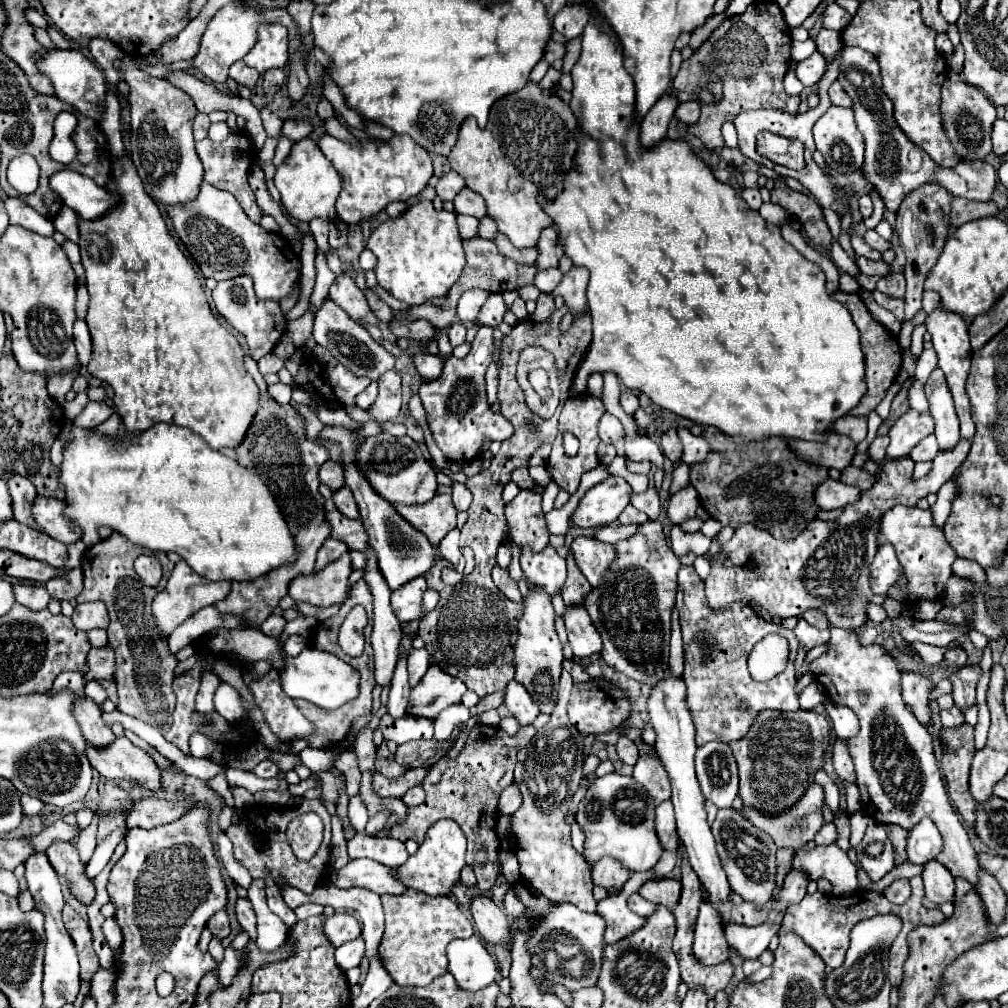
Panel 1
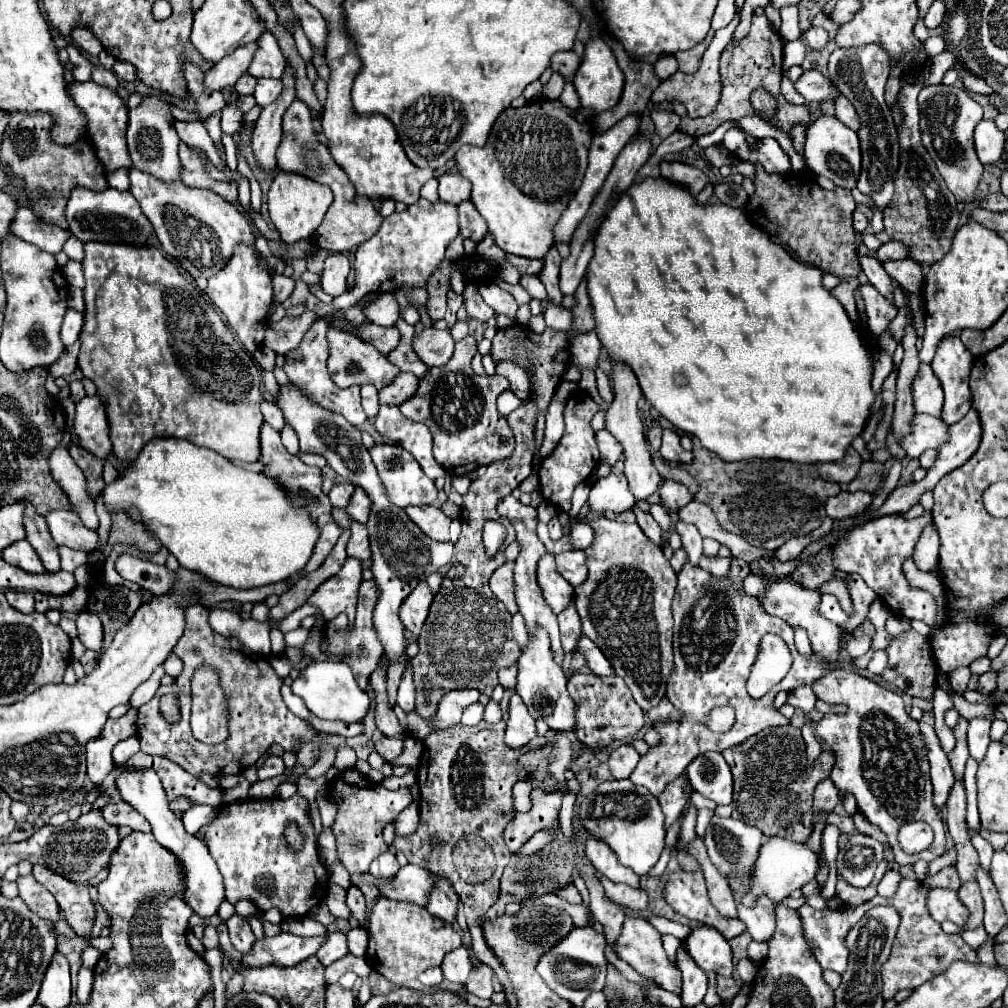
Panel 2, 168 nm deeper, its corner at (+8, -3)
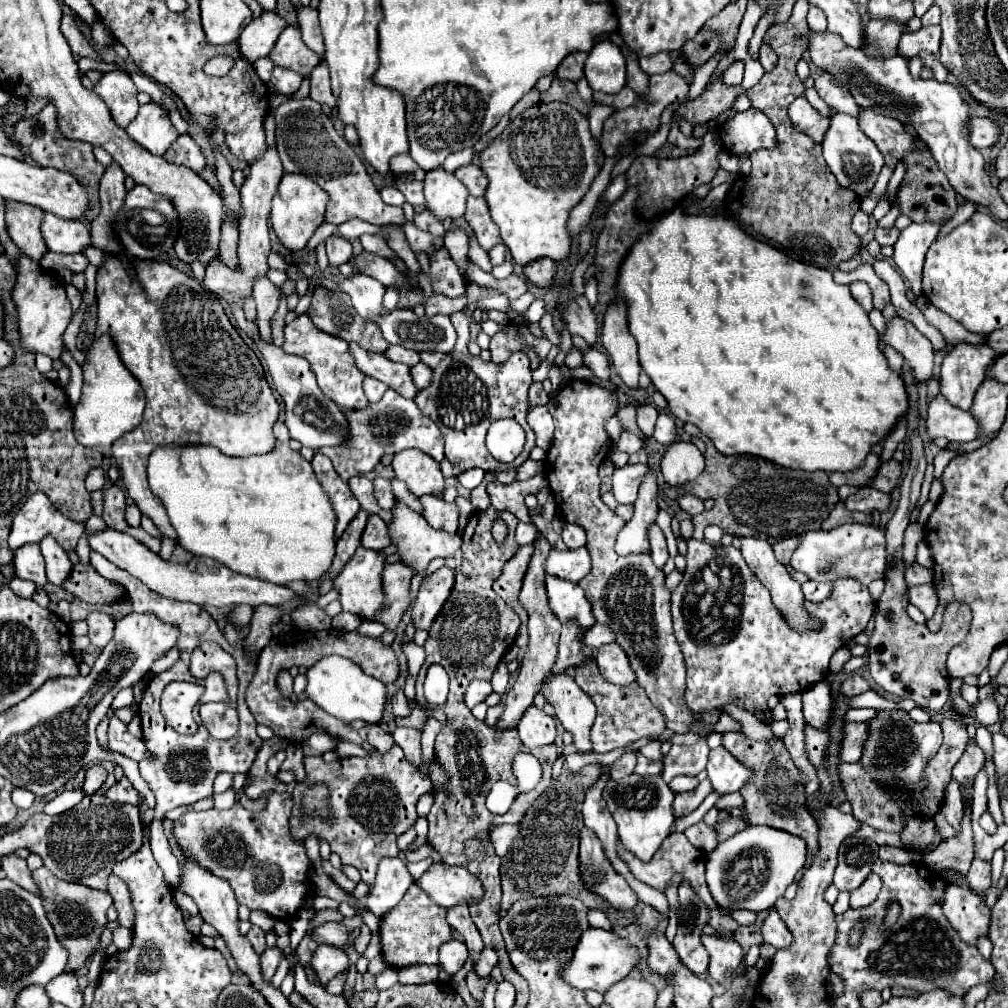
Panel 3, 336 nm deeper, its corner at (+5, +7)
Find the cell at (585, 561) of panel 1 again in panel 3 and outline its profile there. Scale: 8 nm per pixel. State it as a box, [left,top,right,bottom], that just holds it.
[545,548,591,582]

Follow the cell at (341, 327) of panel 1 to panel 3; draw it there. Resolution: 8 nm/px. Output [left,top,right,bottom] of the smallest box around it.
[349,344,419,398]

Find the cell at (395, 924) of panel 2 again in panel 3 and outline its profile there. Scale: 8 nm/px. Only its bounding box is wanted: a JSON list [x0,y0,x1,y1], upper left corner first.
[381,884,451,968]

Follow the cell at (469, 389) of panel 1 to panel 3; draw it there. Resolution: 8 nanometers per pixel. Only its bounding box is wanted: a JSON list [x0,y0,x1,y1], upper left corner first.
[415,312,535,476]

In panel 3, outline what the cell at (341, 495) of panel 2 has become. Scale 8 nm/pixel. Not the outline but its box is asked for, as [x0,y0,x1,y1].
[349,476,391,524]

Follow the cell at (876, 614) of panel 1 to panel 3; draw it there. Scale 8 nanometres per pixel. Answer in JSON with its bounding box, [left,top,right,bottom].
[803,582,833,602]

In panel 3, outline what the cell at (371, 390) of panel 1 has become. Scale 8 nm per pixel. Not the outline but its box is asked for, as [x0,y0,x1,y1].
[363,378,387,402]

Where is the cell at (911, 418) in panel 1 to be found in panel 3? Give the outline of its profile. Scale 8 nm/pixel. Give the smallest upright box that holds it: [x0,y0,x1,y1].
[927,394,979,442]

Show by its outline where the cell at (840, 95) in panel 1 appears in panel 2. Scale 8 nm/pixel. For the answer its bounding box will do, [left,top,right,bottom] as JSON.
[834,94,860,130]

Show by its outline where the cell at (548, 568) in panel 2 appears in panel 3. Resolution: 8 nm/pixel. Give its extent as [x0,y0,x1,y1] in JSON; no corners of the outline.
[547,576,595,630]

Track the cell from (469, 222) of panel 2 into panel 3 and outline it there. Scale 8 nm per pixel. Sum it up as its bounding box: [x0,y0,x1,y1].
[465,196,501,250]

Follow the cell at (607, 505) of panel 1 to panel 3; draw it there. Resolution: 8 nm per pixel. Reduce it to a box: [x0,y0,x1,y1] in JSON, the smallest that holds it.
[613,464,649,504]

